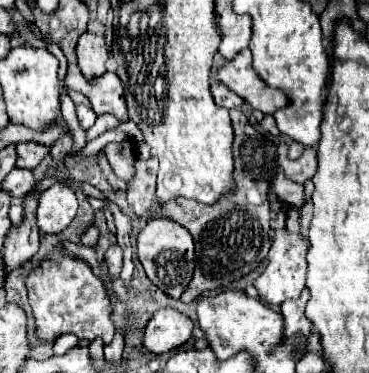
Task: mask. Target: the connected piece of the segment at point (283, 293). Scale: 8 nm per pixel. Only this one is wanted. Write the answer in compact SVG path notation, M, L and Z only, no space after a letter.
M288 206L280 210L274 218L274 238L268 252L268 266L266 270L256 278L254 286L260 292L260 298L264 298L272 306L280 306L288 298L298 298L306 286L306 252L308 242L300 234L300 206Z

